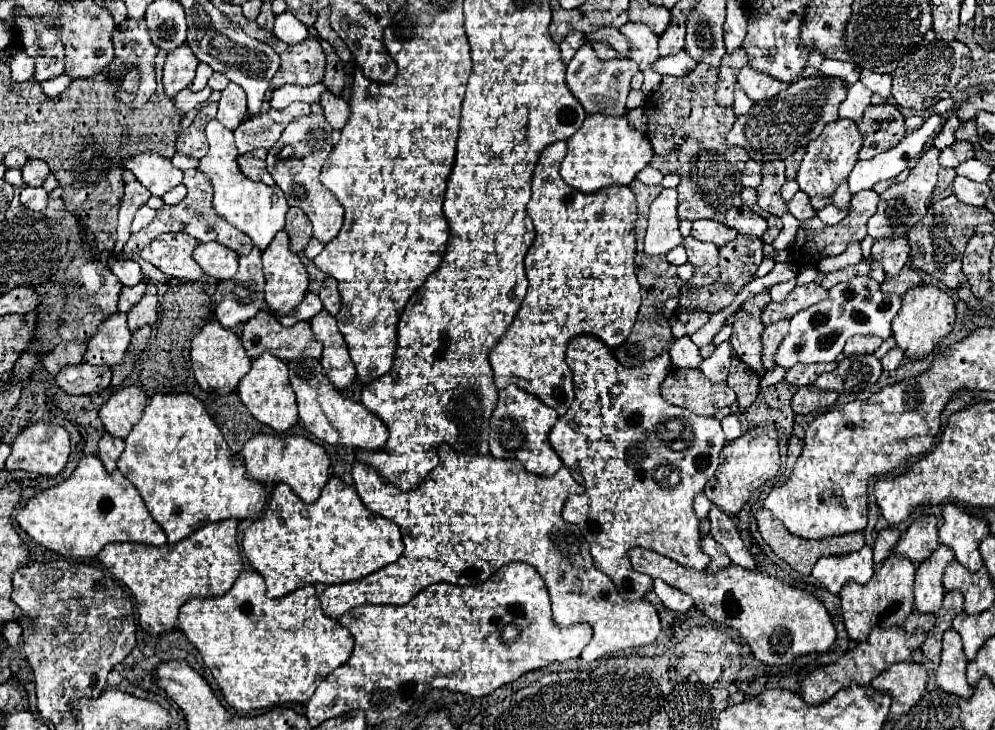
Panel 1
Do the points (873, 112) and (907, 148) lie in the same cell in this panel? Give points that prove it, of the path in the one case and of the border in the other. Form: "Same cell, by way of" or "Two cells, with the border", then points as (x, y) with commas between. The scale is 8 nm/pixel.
Two cells, with the border (858, 160), (870, 160), (877, 156), (877, 154), (897, 146), (907, 136), (910, 129)

